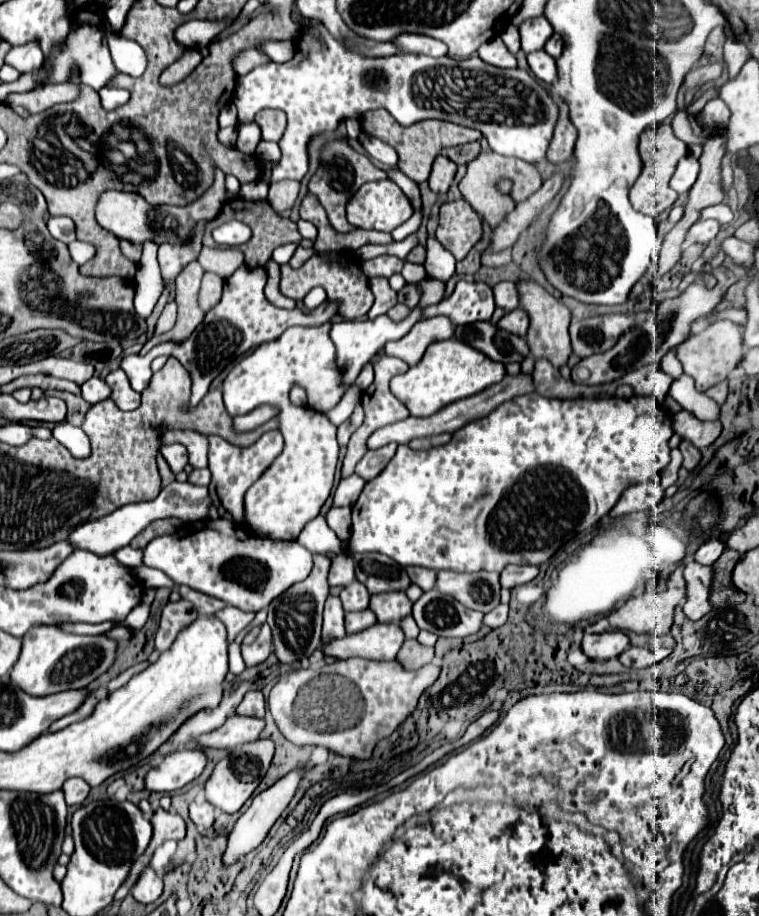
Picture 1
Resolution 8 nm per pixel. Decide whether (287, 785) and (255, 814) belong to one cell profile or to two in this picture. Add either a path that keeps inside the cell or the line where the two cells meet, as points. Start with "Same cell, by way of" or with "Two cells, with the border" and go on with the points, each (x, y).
Same cell, by way of (271, 801)

